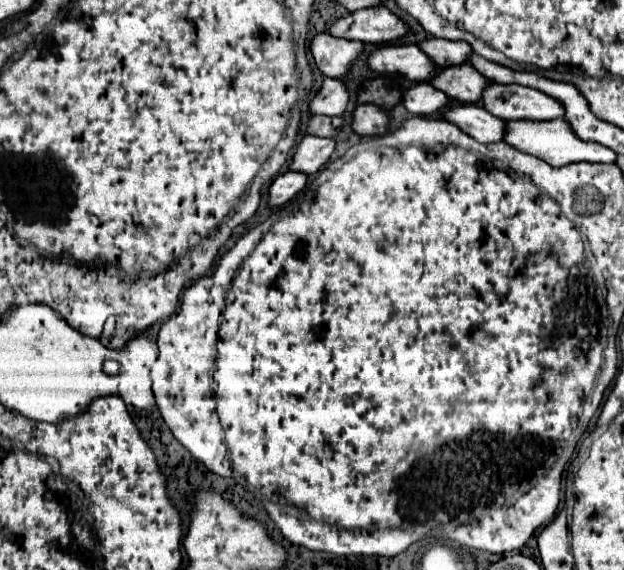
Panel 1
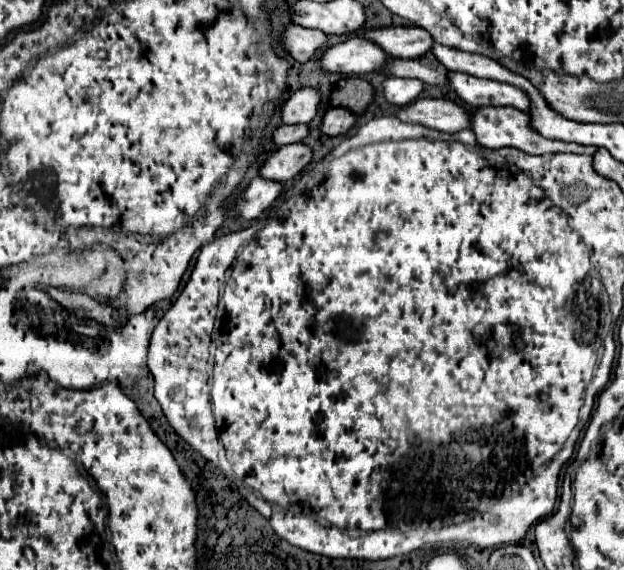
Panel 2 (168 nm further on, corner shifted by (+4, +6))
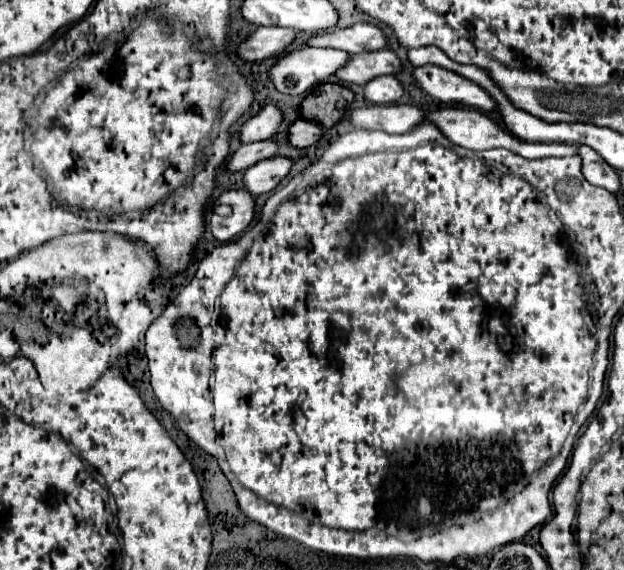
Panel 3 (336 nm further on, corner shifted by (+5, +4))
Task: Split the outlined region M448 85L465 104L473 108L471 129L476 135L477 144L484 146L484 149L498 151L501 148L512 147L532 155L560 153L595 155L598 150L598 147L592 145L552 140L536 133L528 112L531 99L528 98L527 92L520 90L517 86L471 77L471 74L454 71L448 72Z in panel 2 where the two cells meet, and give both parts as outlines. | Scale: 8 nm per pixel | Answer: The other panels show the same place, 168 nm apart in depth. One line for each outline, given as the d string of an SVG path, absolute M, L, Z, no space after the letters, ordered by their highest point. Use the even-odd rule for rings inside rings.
M448 72L449 87L471 108L484 106L513 107L527 112L531 99L527 92L517 86L483 78L471 77L471 74Z
M484 106L472 111L471 129L476 135L477 144L484 146L484 149L500 150L505 147L519 148L523 152L532 155L547 155L560 153L574 153L595 155L598 147L592 145L580 145L577 143L564 142L544 138L536 133L531 124L529 112L522 112L513 107Z

